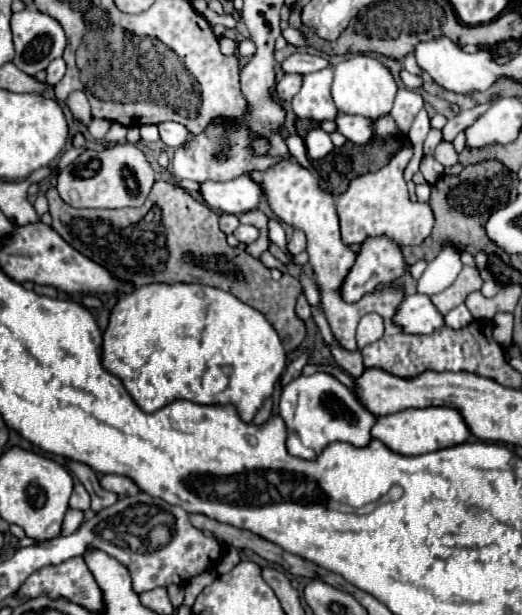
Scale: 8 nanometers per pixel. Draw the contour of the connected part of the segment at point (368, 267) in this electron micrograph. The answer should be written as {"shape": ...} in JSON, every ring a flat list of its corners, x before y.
{"shape":[[371,237,361,245,361,253,343,283,341,295,349,303,359,301,377,285,397,281,403,271,405,261,399,245,391,243,387,237]]}

